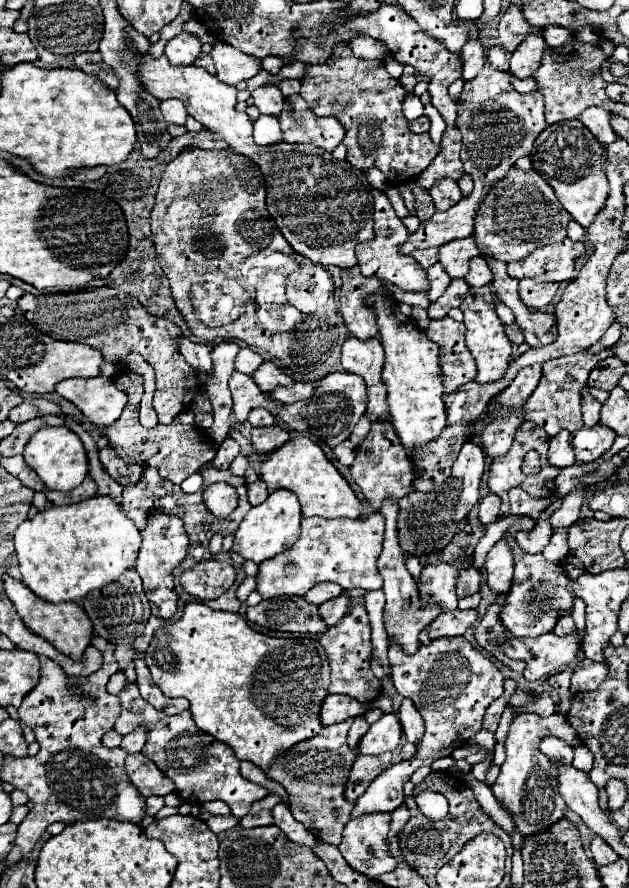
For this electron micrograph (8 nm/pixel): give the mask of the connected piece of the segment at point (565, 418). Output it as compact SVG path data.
M605 347L599 353L591 353L591 349L557 357L543 363L543 377L539 381L539 387L533 391L529 401L525 403L525 419L535 421L539 427L547 431L549 437L555 437L561 429L577 431L583 427L581 419L581 391L587 385L589 371L605 357L613 355L613 347Z

